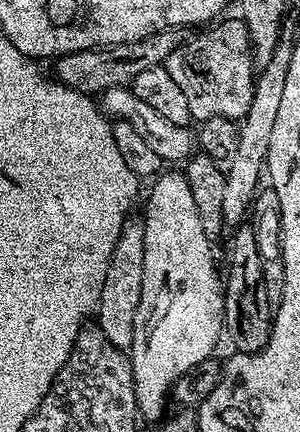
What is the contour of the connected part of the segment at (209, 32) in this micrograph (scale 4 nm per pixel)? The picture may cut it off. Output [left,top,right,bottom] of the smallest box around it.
[164,17,255,123]

